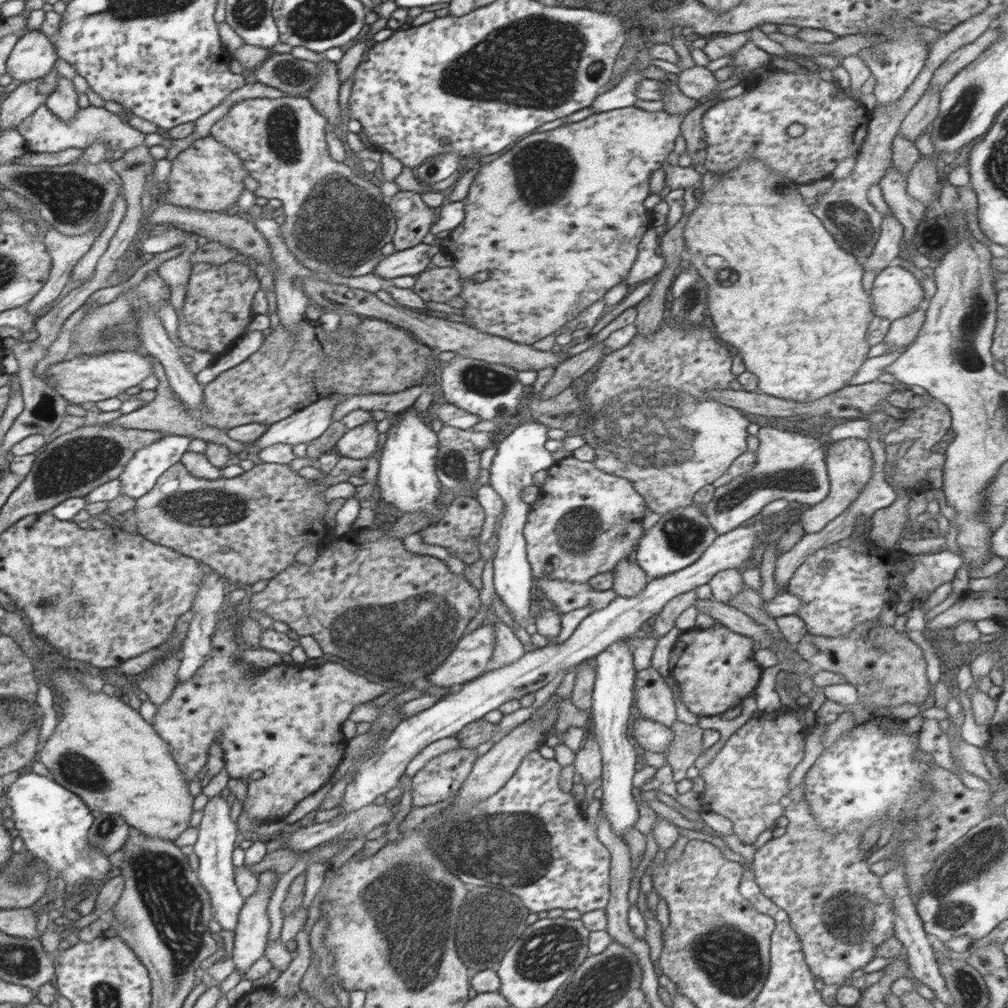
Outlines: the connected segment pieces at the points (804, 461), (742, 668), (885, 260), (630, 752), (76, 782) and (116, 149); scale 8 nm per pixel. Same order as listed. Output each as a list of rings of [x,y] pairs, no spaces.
[[[760,427],[757,437],[759,447],[756,464],[738,478],[716,488],[712,500],[702,511],[718,535],[730,533],[740,524],[758,514],[766,504],[784,498],[799,502],[805,507],[822,502],[831,487],[824,461],[824,439],[812,437],[793,430],[780,430],[773,427]]]
[[[720,623],[706,629],[692,628],[679,636],[670,656],[669,674],[681,688],[685,706],[701,719],[721,715],[740,705],[755,688],[763,669],[753,658],[754,640],[732,632]]]
[[[891,210],[889,215],[883,215],[883,219],[881,220],[881,233],[874,245],[872,254],[863,264],[865,270],[876,270],[876,272],[880,272],[882,269],[885,269],[899,255],[901,250],[900,240],[902,240],[902,237],[903,224],[893,215],[893,211]]]
[[[625,636],[610,645],[595,657],[596,677],[593,686],[593,703],[590,710],[590,723],[594,728],[595,739],[599,744],[603,758],[602,777],[602,813],[611,824],[613,833],[622,837],[639,821],[638,799],[635,796],[635,787],[632,777],[636,770],[637,754],[640,749],[632,741],[628,730],[628,720],[635,715],[634,687],[637,671],[633,662],[633,651],[626,641],[632,636]]]
[[[55,670],[50,681],[54,682],[52,690],[56,690],[62,699],[59,704],[62,719],[44,743],[39,761],[48,767],[52,778],[75,791],[92,812],[118,814],[129,826],[142,830],[147,836],[174,842],[190,826],[194,798],[188,792],[186,775],[178,770],[175,758],[172,758],[174,752],[170,752],[170,743],[137,710],[132,710],[116,696],[106,696],[102,691],[90,694],[70,670]]]
[[[42,105],[26,118],[17,127],[17,130],[25,140],[26,150],[31,152],[60,152],[66,148],[85,149],[96,139],[102,139],[110,149],[110,156],[108,157],[110,160],[131,148],[144,145],[146,138],[146,134],[132,128],[122,117],[108,112],[104,107],[95,108],[94,106],[80,109],[79,114],[76,114],[70,121],[62,121],[50,112],[48,107]]]

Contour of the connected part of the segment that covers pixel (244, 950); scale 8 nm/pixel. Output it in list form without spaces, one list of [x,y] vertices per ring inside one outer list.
[[[272,868],[257,874],[257,891],[245,900],[239,912],[234,930],[233,961],[243,977],[245,970],[265,954],[270,930],[270,918],[266,908],[280,876]]]

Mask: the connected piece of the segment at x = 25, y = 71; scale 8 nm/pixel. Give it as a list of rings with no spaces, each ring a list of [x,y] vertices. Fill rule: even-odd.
[[[35,29],[18,40],[6,62],[6,72],[22,84],[38,81],[55,70],[58,58],[54,41],[42,31]]]

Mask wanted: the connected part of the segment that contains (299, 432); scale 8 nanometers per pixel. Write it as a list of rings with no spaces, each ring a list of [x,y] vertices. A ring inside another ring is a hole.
[[[334,395],[320,399],[318,402],[305,406],[302,410],[296,411],[294,414],[271,424],[267,427],[266,432],[253,444],[256,450],[260,452],[273,444],[288,444],[296,446],[296,444],[307,444],[308,442],[322,436],[324,431],[330,426],[332,420],[332,411],[338,406],[338,401],[334,401]]]

